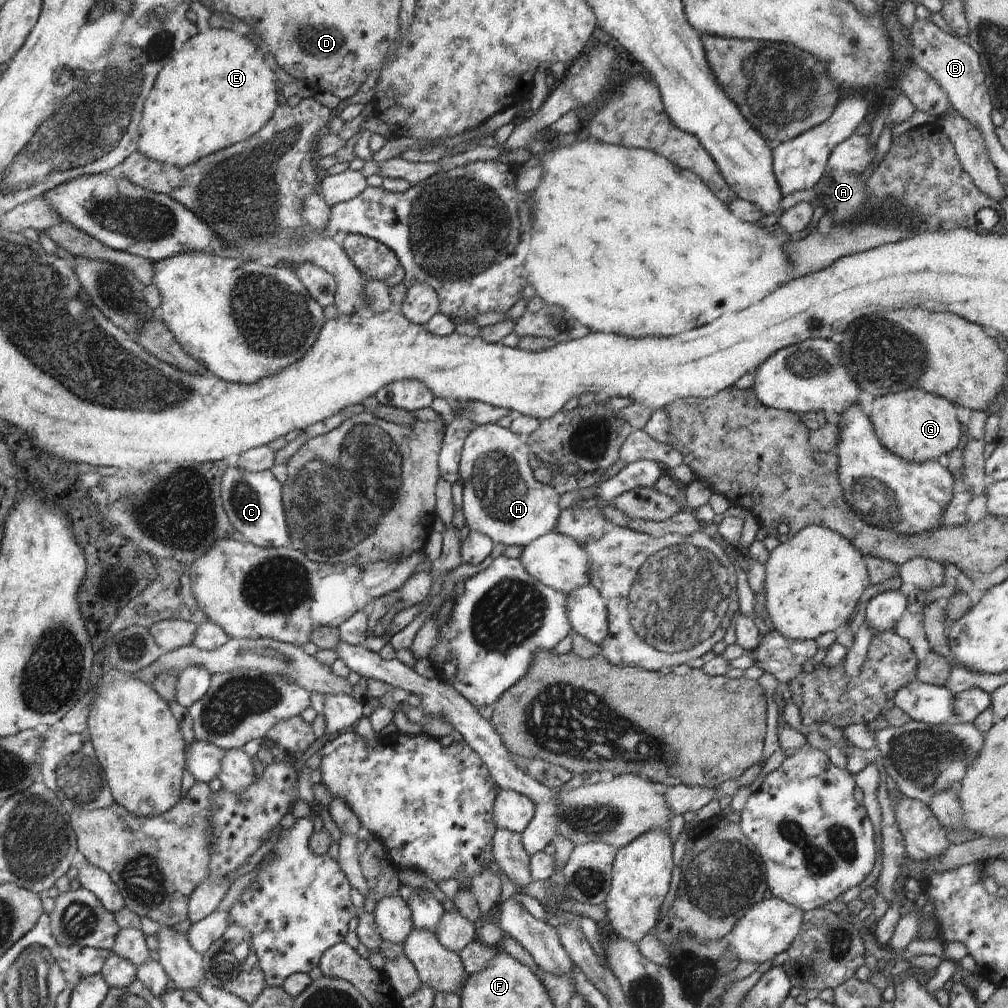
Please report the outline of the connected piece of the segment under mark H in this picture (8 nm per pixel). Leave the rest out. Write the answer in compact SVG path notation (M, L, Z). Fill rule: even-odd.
M496 423L474 426L466 436L459 461L463 489L462 512L471 532L488 536L504 546L527 546L555 530L560 512L560 495L541 484L529 466L532 459L524 439Z

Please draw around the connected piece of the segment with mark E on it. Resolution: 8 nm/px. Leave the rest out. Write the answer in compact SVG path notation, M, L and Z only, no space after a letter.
M210 28L208 32L200 32L193 38L190 38L181 48L178 48L180 52L173 54L172 60L162 68L162 72L158 74L158 78L153 85L153 90L150 92L146 102L144 104L141 120L140 120L140 140L138 144L138 151L142 152L146 158L150 160L156 160L156 162L164 162L164 164L170 164L170 166L176 166L178 169L184 168L184 166L190 166L194 162L198 162L200 158L212 154L212 152L218 152L233 146L250 136L254 136L258 130L261 130L266 122L270 121L274 110L278 108L278 104L282 101L280 94L279 83L276 80L276 74L272 68L270 68L268 62L266 62L264 54L268 51L268 46L262 42L262 44L254 44L252 40L244 38L244 36L238 36L236 32L230 32L230 30L216 30L216 28Z

